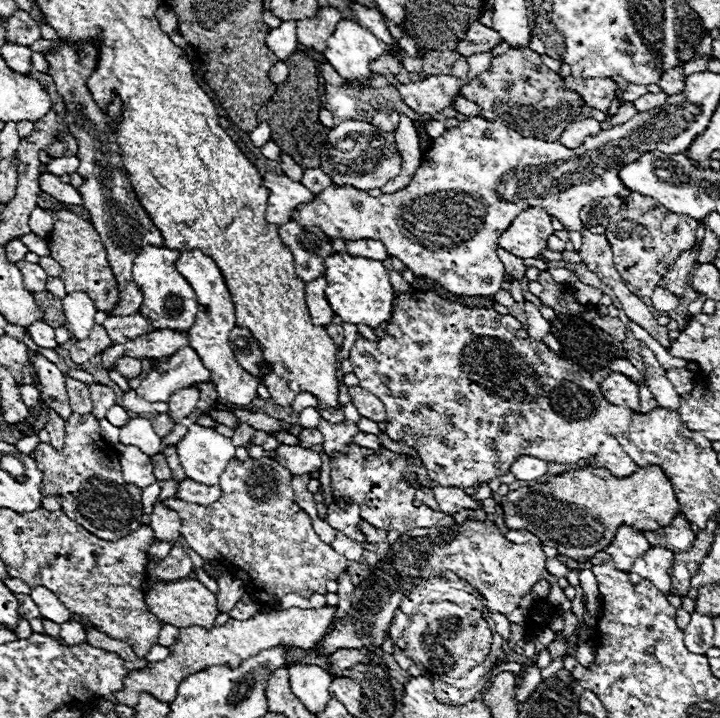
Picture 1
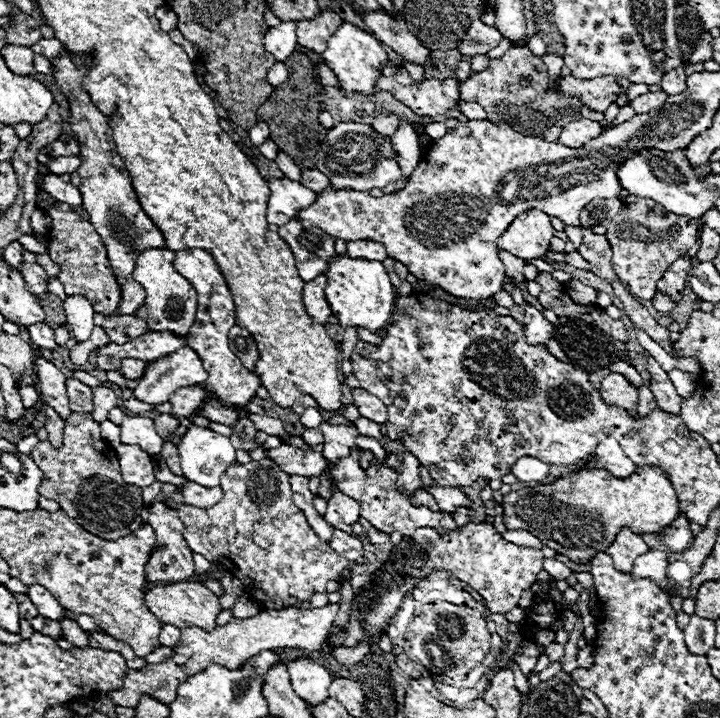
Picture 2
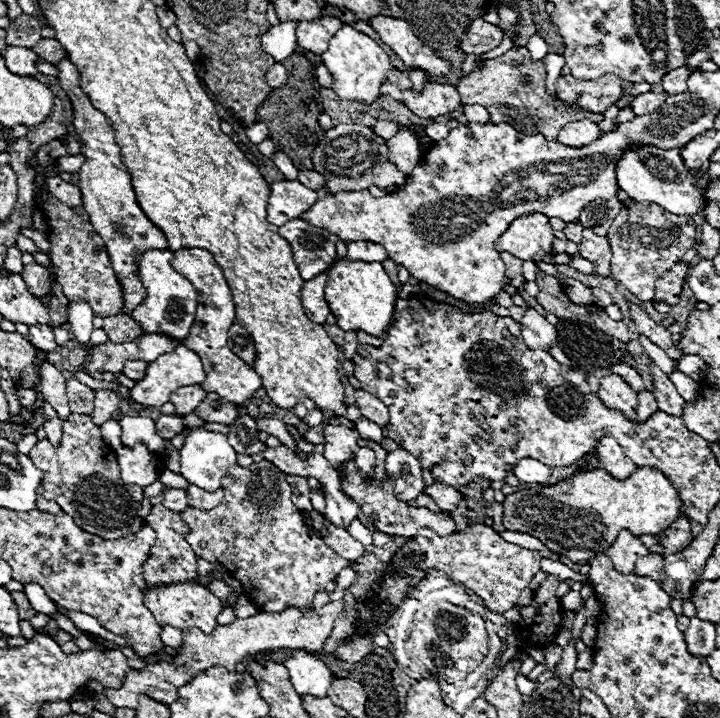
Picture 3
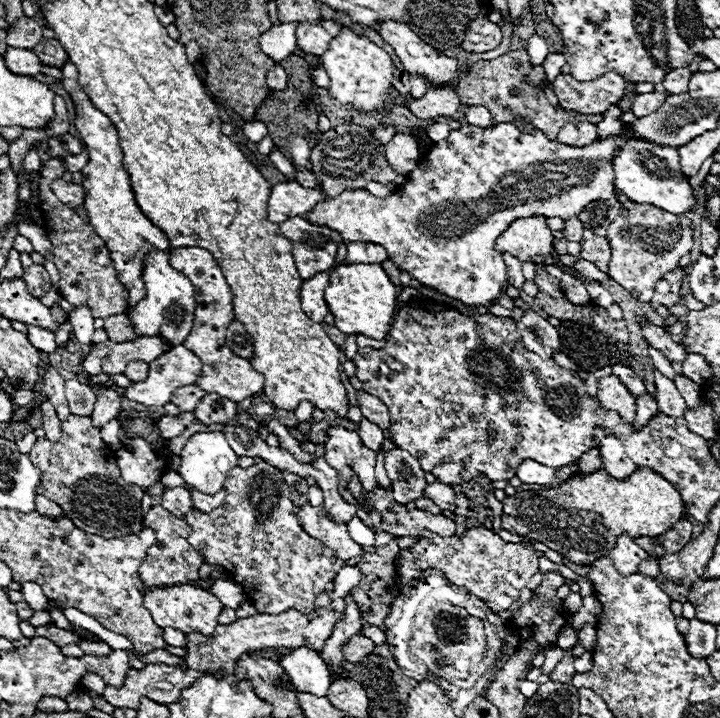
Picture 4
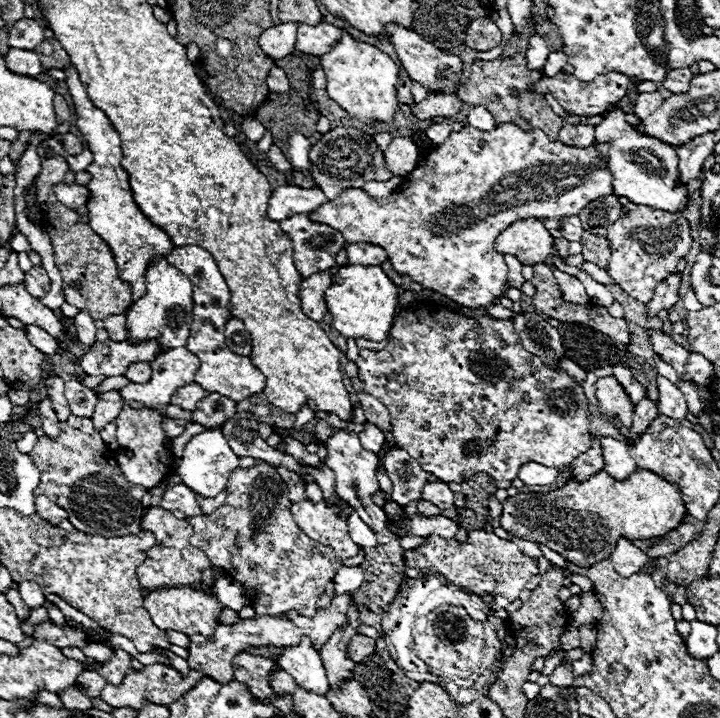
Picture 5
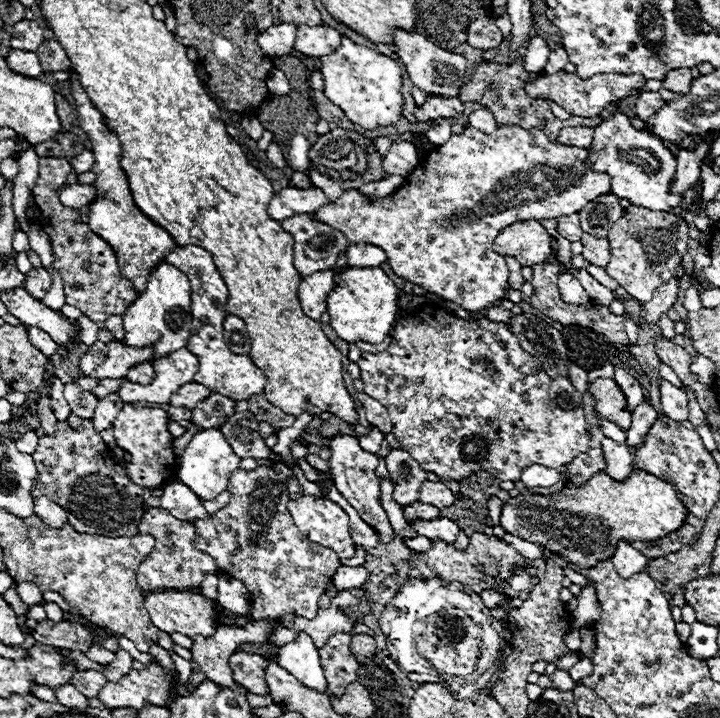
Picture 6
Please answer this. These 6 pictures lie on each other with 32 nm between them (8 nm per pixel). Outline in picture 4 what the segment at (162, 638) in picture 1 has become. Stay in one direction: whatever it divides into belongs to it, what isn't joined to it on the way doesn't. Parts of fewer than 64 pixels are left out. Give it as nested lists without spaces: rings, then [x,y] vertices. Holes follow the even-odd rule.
[[[170,628],[164,630],[162,638],[164,638],[164,642],[166,642],[168,646],[180,646],[180,648],[182,648],[182,644],[184,644],[184,634],[182,634],[182,632],[174,632],[174,630],[170,630]]]

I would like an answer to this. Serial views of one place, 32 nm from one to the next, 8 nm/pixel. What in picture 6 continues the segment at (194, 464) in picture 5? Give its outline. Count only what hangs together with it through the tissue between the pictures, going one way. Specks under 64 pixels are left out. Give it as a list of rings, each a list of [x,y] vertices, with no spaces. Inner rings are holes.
[[[210,428],[194,434],[184,454],[178,458],[178,480],[186,484],[196,496],[212,500],[228,488],[228,478],[236,468],[240,468],[240,458],[232,452],[224,434],[218,428]]]

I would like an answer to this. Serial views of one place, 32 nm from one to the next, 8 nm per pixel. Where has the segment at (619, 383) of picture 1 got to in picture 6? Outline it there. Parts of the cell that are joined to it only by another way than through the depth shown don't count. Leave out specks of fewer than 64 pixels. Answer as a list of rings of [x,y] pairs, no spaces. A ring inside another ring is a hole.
[[[598,378],[592,384],[592,394],[596,398],[596,412],[602,418],[616,422],[622,430],[630,428],[632,412],[622,388],[616,384],[614,378]]]

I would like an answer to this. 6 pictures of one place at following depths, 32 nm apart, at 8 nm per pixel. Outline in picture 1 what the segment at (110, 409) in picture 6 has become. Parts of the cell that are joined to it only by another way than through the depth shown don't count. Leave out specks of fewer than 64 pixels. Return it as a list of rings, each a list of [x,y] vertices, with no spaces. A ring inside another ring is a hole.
[[[98,382],[96,384],[88,384],[88,390],[90,390],[90,396],[92,396],[92,404],[94,404],[92,414],[96,418],[104,418],[108,408],[112,404],[116,404],[116,394],[108,386],[98,384]]]

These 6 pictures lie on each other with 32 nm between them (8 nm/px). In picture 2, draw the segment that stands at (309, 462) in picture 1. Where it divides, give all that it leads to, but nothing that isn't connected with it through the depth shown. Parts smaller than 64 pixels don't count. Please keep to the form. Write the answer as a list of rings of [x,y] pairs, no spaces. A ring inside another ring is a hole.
[[[288,444],[268,450],[268,458],[276,460],[276,464],[280,464],[280,468],[284,468],[286,472],[292,472],[292,476],[312,478],[312,476],[320,476],[326,470],[326,460],[320,452],[302,450]]]

